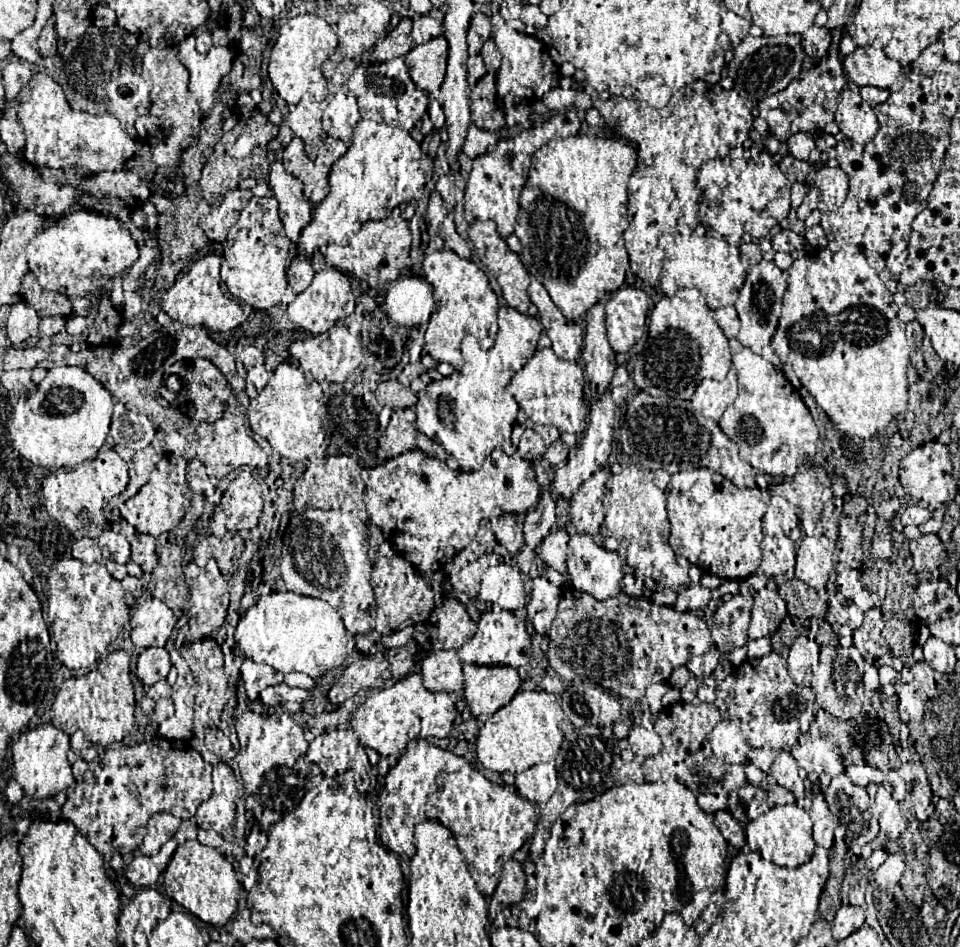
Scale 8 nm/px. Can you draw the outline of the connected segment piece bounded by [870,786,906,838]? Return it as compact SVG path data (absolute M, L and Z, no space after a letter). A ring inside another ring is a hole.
M878 786L878 792L870 804L870 812L880 822L880 830L888 832L892 838L898 838L904 832L906 820L898 808L898 802L884 790L884 786Z

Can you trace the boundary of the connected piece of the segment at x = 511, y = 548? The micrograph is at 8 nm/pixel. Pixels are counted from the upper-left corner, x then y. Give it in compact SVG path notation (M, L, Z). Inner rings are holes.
M494 516L490 520L490 528L496 536L496 540L510 552L516 554L524 546L522 538L522 526L512 516Z

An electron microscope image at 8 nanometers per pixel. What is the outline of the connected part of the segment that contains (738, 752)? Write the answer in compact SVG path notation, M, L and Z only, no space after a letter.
M726 718L720 724L716 724L710 732L710 746L718 760L724 760L724 764L746 764L750 746L742 738L740 722Z

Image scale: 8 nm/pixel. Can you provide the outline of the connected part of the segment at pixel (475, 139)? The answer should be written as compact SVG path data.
M474 126L468 130L468 136L466 136L466 142L462 146L462 154L466 158L476 158L480 154L484 154L490 146L494 146L498 142L498 134L494 132L484 132L484 130L476 130Z

